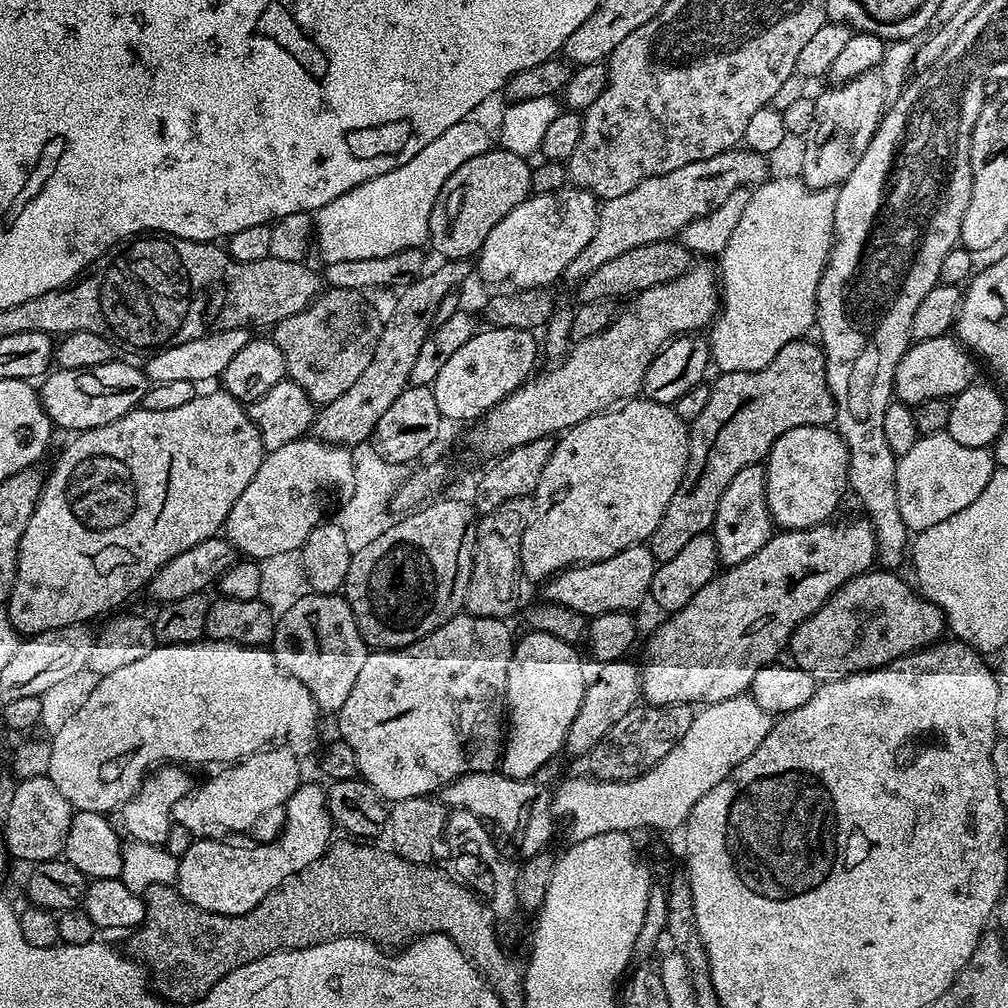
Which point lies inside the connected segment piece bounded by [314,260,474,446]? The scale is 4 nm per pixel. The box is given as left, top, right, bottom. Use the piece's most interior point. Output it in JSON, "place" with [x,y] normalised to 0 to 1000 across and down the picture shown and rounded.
{"place":[348,416]}

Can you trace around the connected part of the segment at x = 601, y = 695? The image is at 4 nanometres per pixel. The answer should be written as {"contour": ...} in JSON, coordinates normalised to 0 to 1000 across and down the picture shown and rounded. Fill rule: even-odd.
{"contour":[[[620,653],[604,659],[595,659],[593,663],[595,668],[592,669],[591,675],[582,676],[577,700],[560,733],[560,742],[565,749],[582,751],[587,742],[593,740],[601,724],[605,724],[605,720],[609,720],[613,712],[618,712],[624,704],[632,701],[636,693],[635,663],[627,660],[625,656],[626,654]]]}

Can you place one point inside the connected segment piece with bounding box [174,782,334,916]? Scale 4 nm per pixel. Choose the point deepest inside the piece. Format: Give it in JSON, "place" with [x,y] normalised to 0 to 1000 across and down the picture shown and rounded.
{"place":[225,872]}

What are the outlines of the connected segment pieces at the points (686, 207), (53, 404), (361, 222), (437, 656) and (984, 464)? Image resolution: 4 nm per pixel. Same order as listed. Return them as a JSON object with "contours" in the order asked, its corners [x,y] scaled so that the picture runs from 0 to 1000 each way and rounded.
{"contours":[[[[741,149],[708,153],[708,157],[700,157],[696,161],[673,165],[673,169],[665,169],[665,173],[641,177],[633,181],[629,188],[617,192],[617,196],[598,199],[589,236],[579,245],[577,252],[562,264],[559,277],[568,280],[580,278],[586,270],[593,268],[593,264],[605,260],[605,256],[613,256],[613,252],[621,252],[621,248],[629,248],[629,244],[674,235],[675,229],[686,218],[712,208],[728,188],[756,183],[763,178],[762,163],[758,159],[761,158],[755,152]]],[[[119,355],[92,365],[56,365],[43,374],[42,380],[38,388],[46,411],[57,426],[68,425],[71,431],[105,423],[121,415],[138,402],[149,384],[142,364],[122,361]]],[[[470,117],[470,125],[474,125],[474,129],[478,129],[478,137],[470,135],[470,139],[468,139],[468,135],[466,135],[466,139],[456,141],[456,143],[464,143],[464,145],[450,145],[450,131],[447,131],[450,129],[450,125],[446,125],[446,129],[442,129],[442,133],[435,133],[435,137],[431,137],[431,141],[427,141],[427,145],[415,149],[415,153],[411,153],[411,157],[407,157],[407,161],[399,161],[399,165],[395,165],[383,173],[375,173],[375,177],[367,177],[367,181],[359,181],[355,185],[343,188],[343,192],[331,196],[331,200],[323,200],[323,204],[313,207],[312,211],[312,242],[313,245],[313,242],[317,245],[318,259],[344,260],[350,256],[383,256],[387,252],[395,252],[395,248],[399,248],[399,244],[420,247],[426,241],[427,208],[431,208],[431,200],[435,196],[438,185],[442,185],[442,177],[446,177],[446,173],[450,173],[450,169],[454,169],[454,165],[466,161],[466,157],[474,157],[474,153],[483,151],[489,146],[490,139],[485,128],[472,117]]],[[[457,609],[446,613],[446,617],[436,619],[427,629],[423,629],[415,637],[405,639],[401,643],[387,643],[384,645],[366,646],[362,659],[359,660],[351,681],[343,696],[339,696],[337,705],[332,711],[337,721],[336,733],[351,744],[355,755],[356,773],[362,774],[382,795],[392,796],[403,792],[415,792],[434,787],[440,779],[464,766],[487,766],[495,759],[498,749],[498,715],[502,710],[502,673],[506,665],[506,653],[510,642],[510,630],[503,623],[500,615],[478,613]]],[[[939,428],[910,435],[907,442],[903,442],[903,446],[899,446],[899,450],[892,452],[889,458],[891,506],[902,529],[923,526],[923,522],[938,518],[942,510],[958,506],[958,502],[978,486],[978,478],[982,478],[989,463],[979,443],[963,445],[954,442],[946,438]]]]}

